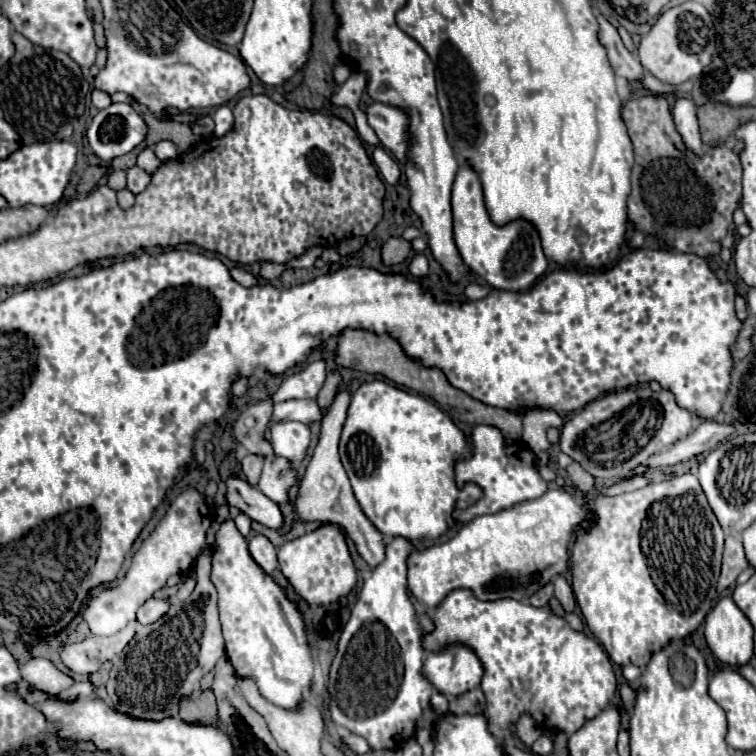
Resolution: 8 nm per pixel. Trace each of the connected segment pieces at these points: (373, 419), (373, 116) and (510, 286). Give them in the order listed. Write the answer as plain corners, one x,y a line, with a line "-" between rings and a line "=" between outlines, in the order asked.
386,381
362,383
350,399
348,417
340,437
340,461
352,483
354,497
358,499
364,515
372,525
388,539
404,537
410,541
418,539
440,539
456,525
452,521
454,509
466,509
482,497
478,485
464,485
458,489
454,479
454,463
470,457
470,445
462,429
438,409
432,401
418,393
402,391
=
370,103
366,107
366,119
378,135
380,143
392,151
400,163
404,163
404,137
408,137
408,117
390,105
=
466,163
460,165
460,171
458,171
454,187
452,187
452,215
454,215
454,241
456,241
456,247
458,247
458,253
464,261
464,265
472,273
482,277
490,287
502,289
502,291
524,291
546,271
548,259
542,253
540,237
538,237
538,231
534,229
534,225
530,225
528,221
522,221
522,219
516,219
504,227
494,225
484,207
482,185
478,181
478,175

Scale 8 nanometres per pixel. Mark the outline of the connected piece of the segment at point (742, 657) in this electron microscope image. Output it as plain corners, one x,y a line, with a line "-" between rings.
720,597
716,607
704,621
704,637
714,657
730,667
746,665
754,653
752,625
732,601
732,597

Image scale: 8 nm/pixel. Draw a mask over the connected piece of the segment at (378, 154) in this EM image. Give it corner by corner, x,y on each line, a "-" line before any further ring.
378,145
378,147
374,149
372,161
374,161
374,165
378,167
378,171
382,173
382,177
384,177
386,183
390,183
390,185
396,185
396,183
398,183
400,167
398,167
398,163
384,151
382,145

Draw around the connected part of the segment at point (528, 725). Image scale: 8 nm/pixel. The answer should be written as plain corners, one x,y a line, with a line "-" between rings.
522,715
516,723
516,735
526,747
532,747
532,743
540,737
540,729
536,727
536,723
528,715

